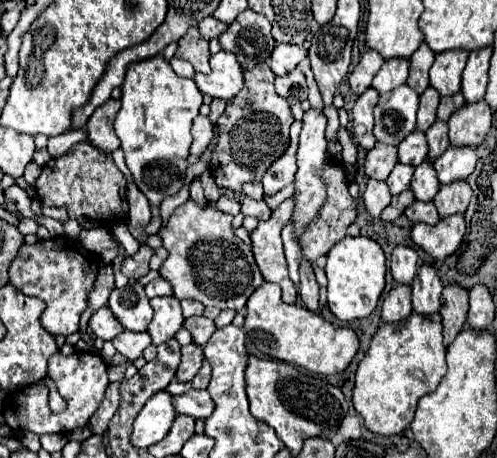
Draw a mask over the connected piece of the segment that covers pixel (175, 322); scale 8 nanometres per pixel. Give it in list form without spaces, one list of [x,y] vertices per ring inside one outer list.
[[[155,297],[151,299],[151,307],[155,311],[151,323],[149,323],[149,335],[153,339],[153,345],[161,345],[181,329],[183,325],[183,315],[181,315],[181,305],[179,299],[175,297]]]

